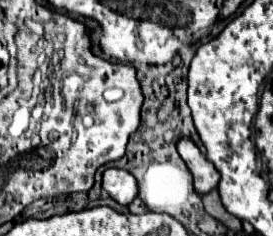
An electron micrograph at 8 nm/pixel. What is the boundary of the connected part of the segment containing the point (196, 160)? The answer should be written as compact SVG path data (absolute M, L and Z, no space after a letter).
M181 137L177 143L177 151L183 157L183 161L187 163L193 179L195 179L195 189L197 193L205 195L211 189L217 187L219 183L219 171L215 169L215 165L199 151L199 147L195 145L195 141L191 137Z

